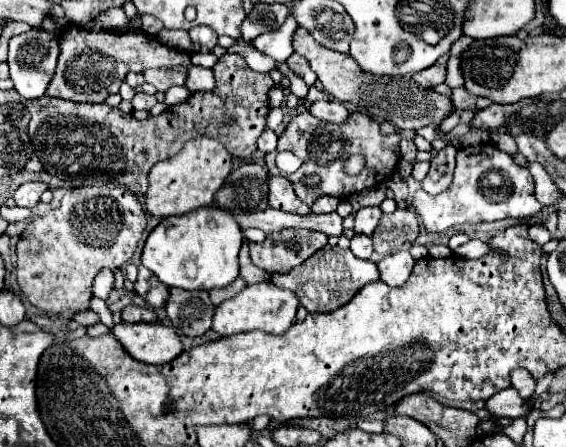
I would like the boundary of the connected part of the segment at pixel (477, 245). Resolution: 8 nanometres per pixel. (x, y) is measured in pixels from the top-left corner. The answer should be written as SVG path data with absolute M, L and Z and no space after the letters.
M469 240L467 244L463 244L455 250L455 254L461 258L479 258L479 256L485 256L487 252L491 252L491 246L481 240Z

